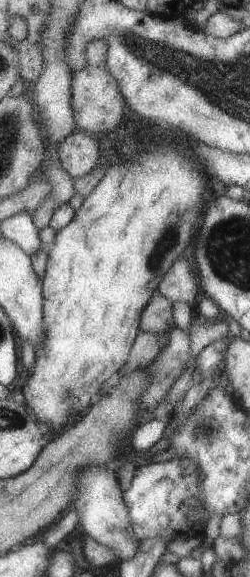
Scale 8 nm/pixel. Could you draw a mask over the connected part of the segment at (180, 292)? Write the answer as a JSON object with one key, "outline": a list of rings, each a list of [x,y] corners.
{"outline":[[[181,257],[177,258],[165,271],[163,279],[157,283],[155,289],[161,297],[165,297],[169,301],[183,301],[183,303],[189,304],[193,304],[199,290],[195,265]]]}

